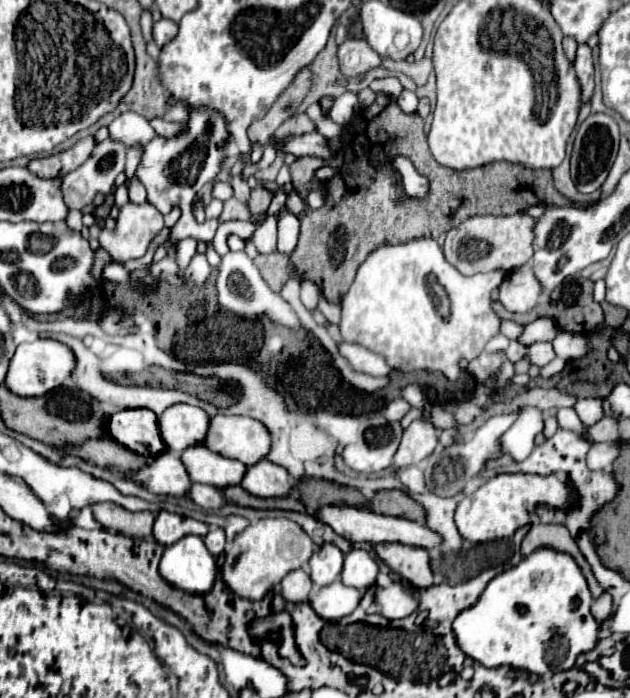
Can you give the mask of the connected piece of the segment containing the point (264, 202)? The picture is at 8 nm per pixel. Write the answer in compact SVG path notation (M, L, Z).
M256 187L250 191L250 201L248 201L248 207L252 213L262 213L268 209L272 201L272 191L264 189L264 187Z

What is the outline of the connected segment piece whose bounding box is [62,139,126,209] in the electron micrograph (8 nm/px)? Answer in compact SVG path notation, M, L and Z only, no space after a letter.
M110 139L98 143L84 165L80 165L76 171L62 177L62 195L64 195L66 207L68 209L84 209L84 207L92 205L92 201L98 193L106 195L114 187L116 177L124 171L124 159L126 159L126 147L124 145L114 143Z

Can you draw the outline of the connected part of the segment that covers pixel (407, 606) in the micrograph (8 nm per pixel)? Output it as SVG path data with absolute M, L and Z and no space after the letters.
M394 583L386 589L378 587L376 603L380 605L380 613L390 621L408 617L418 609L416 593L408 587L404 587L402 583Z

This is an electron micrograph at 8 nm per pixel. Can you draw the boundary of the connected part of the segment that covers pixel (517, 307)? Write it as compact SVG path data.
M522 265L512 269L504 283L500 285L500 303L506 311L512 313L526 313L530 311L540 299L540 283L534 277L530 265Z

